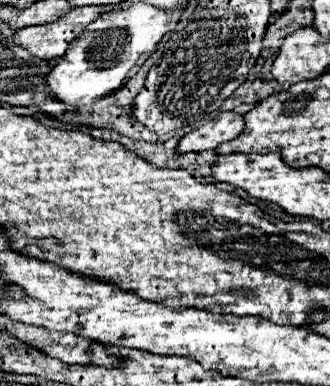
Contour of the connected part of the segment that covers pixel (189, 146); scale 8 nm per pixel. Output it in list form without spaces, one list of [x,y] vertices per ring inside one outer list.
[[[221,111],[213,119],[209,119],[205,125],[187,133],[179,141],[177,151],[179,153],[189,153],[189,151],[197,153],[197,151],[207,151],[207,149],[213,151],[221,143],[239,137],[239,133],[243,133],[243,115],[235,111]]]

